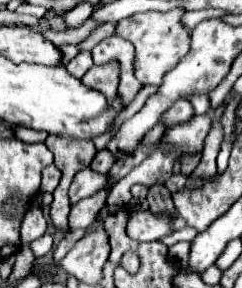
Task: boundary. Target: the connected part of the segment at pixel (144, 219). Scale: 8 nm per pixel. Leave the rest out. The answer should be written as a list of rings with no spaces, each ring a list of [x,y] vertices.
[[[130,211],[128,219],[128,237],[134,241],[160,241],[162,237],[174,233],[176,215],[170,213],[152,213],[146,211]]]

